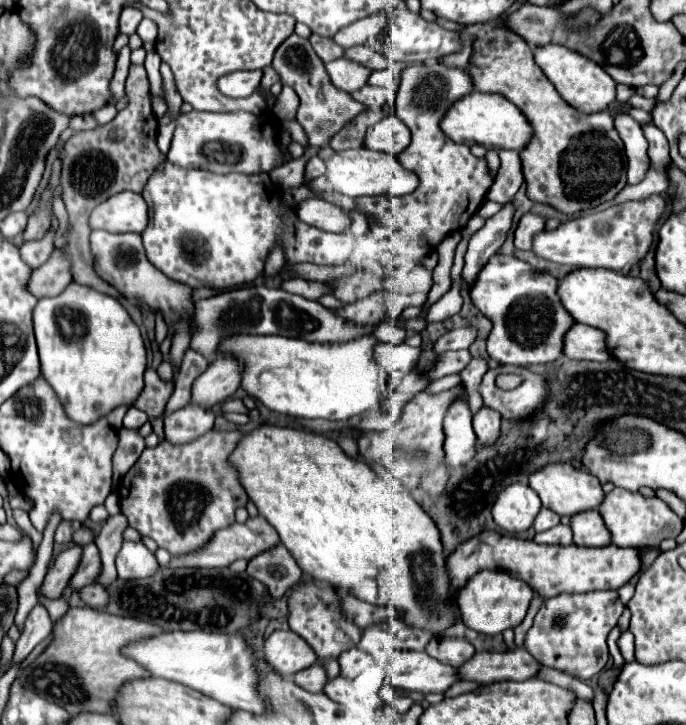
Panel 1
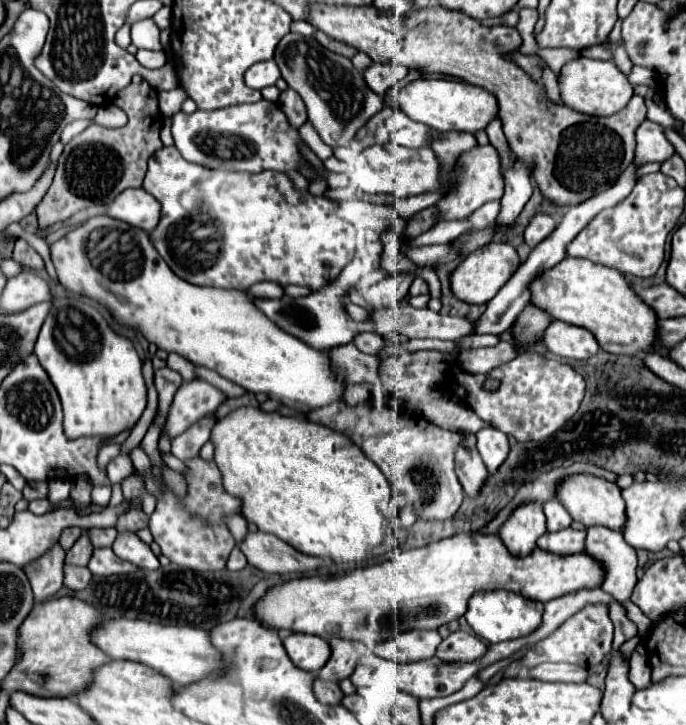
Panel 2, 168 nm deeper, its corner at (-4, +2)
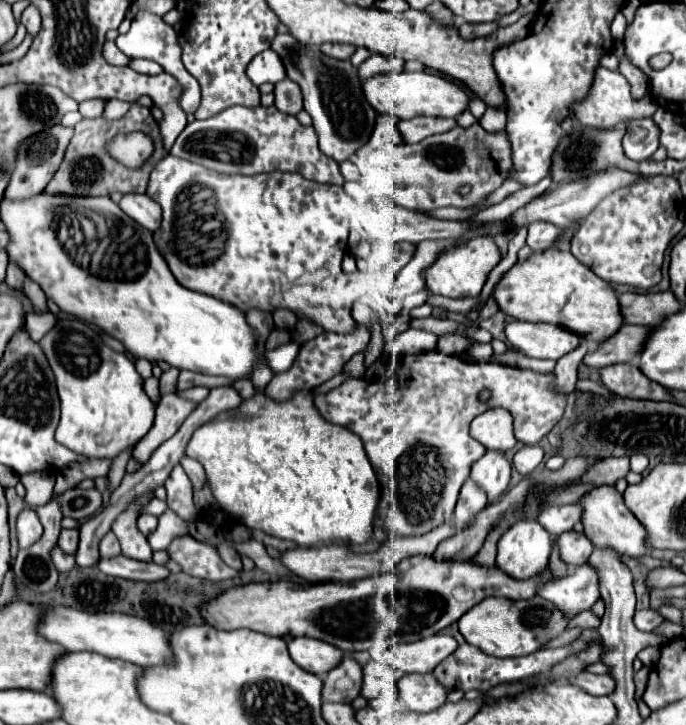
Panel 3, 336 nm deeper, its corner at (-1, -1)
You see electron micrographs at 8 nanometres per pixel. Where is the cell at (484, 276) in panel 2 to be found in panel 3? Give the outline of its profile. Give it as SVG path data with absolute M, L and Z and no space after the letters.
M475 237L467 243L457 243L449 249L445 249L445 253L437 255L435 263L423 271L425 287L433 295L443 295L443 297L451 297L451 299L477 297L481 287L487 281L487 275L499 261L501 261L501 255L491 237Z

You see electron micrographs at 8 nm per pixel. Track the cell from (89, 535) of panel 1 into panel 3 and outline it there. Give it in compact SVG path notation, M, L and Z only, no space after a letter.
M109 531L101 541L101 557L111 559L111 557L117 557L117 555L121 555L121 547L119 547L117 537Z

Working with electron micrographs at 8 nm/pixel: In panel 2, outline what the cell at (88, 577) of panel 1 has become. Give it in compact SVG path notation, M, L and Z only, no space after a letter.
M96 548L94 556L88 564L90 572L94 576L112 576L112 574L128 574L132 570L136 570L136 566L132 566L130 562L122 562L120 558L116 558L116 554L110 548Z

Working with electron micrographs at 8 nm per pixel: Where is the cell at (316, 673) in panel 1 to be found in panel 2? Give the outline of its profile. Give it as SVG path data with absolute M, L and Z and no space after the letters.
M314 678L314 694L316 694L316 698L320 700L320 702L324 702L324 704L340 704L340 700L342 700L342 690L340 690L340 686L336 684L336 682L330 682L330 680L322 680L322 678Z

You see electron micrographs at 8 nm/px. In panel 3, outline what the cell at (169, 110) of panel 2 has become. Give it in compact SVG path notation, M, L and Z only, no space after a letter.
M139 9L133 23L131 23L131 29L129 33L125 35L119 35L117 37L117 47L127 55L127 57L141 57L141 59L151 59L155 63L159 63L163 67L163 71L167 71L169 75L173 75L181 85L183 85L183 95L179 99L181 103L181 109L185 113L195 113L197 107L199 107L199 101L201 101L201 89L199 89L199 83L195 81L195 77L191 73L185 71L185 67L181 65L181 47L179 47L179 41L177 41L177 35L173 31L171 25L167 25L161 17L157 17L155 13L147 11L147 9Z

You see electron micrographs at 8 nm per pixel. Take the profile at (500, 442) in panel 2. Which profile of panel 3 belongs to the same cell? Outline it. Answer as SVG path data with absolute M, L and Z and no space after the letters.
M487 451L471 469L471 479L487 493L489 503L497 503L509 489L511 463L503 453Z

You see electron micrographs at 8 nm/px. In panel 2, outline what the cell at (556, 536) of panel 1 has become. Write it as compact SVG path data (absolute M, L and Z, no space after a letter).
M564 528L560 532L546 532L544 536L540 536L538 540L538 546L542 550L548 550L548 552L560 552L560 554L576 554L576 552L582 552L584 550L584 538L586 538L586 532L584 530L574 530L574 528Z

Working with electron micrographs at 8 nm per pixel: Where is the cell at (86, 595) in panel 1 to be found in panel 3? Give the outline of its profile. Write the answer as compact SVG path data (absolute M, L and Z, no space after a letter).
M55 545L55 547L51 549L51 561L53 561L53 565L57 567L59 573L65 573L65 571L73 569L73 565L75 565L75 557L63 553L63 551L59 549L59 545Z

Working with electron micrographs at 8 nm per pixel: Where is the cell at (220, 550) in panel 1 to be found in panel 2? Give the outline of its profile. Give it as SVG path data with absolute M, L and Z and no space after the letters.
M248 532L242 542L236 544L242 554L248 558L248 564L262 572L290 574L290 572L312 572L330 562L320 562L320 558L308 558L282 542L274 534L266 532Z

